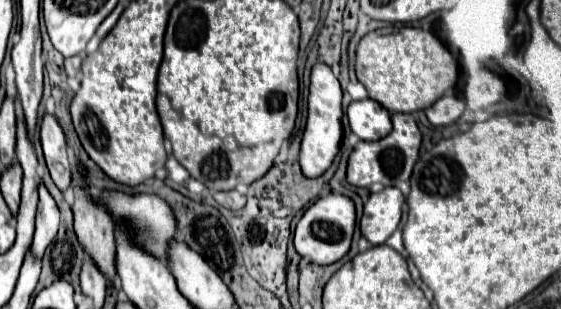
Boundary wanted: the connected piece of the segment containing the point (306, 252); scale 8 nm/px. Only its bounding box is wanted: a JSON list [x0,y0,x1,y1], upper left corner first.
[294,194,356,264]

